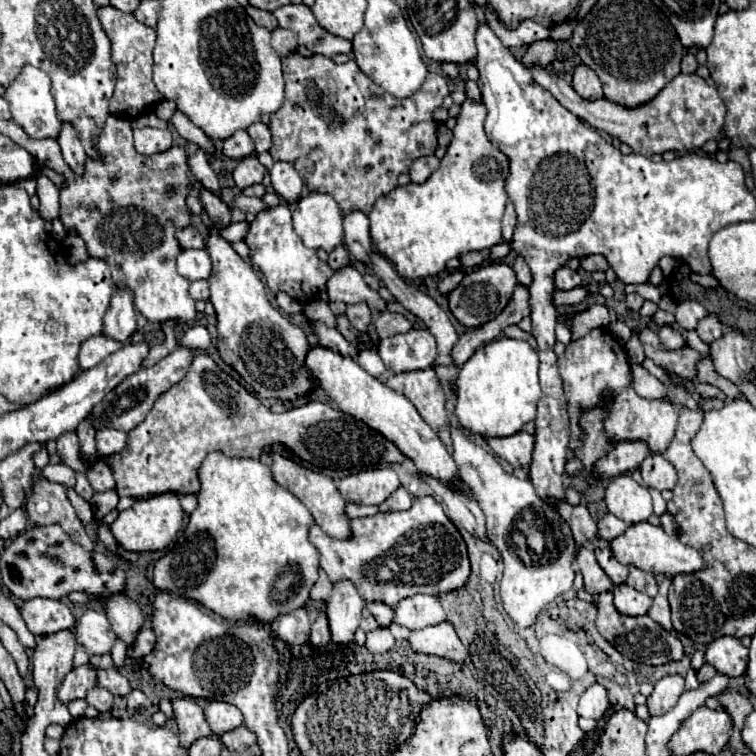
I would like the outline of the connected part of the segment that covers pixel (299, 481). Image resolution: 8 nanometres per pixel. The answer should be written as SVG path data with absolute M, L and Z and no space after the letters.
M276 452L270 454L270 460L272 460L270 468L272 468L274 480L276 480L280 486L284 486L286 490L290 490L290 492L310 510L314 522L316 522L328 536L332 536L332 538L350 538L352 532L350 532L348 516L346 516L346 512L344 512L346 502L344 502L344 498L340 496L340 492L338 492L338 488L336 488L336 484L334 484L332 478L328 478L328 476L324 476L324 474L320 474L320 472L312 472L312 470L308 470L308 468L296 464L294 460L290 460L290 458L282 456L282 454L276 454Z

